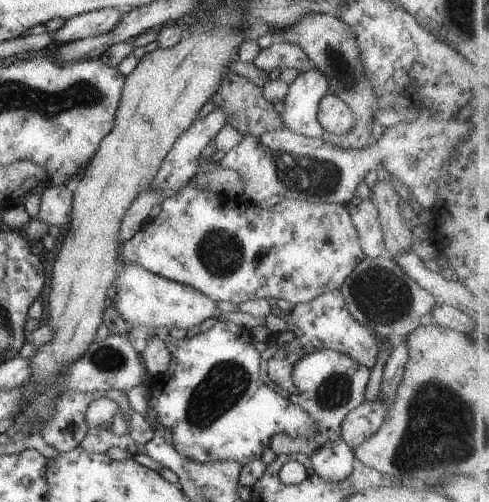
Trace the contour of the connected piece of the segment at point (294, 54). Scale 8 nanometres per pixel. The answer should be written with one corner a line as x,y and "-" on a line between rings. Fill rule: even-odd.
280,40
274,41
266,49
260,49
252,64
268,73
276,70
278,66
296,68
299,74
314,67
313,62
300,46

